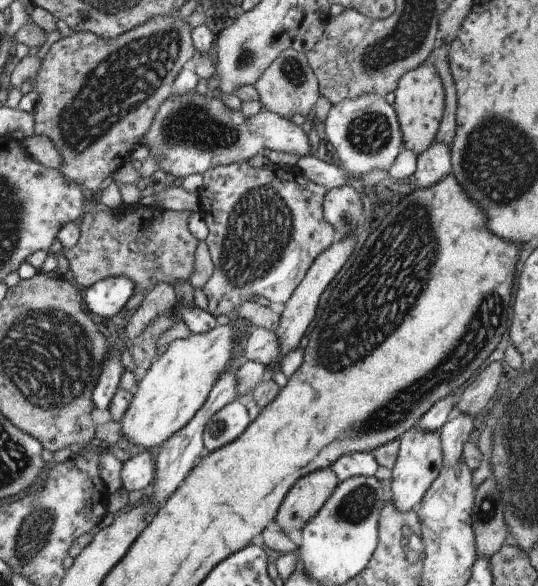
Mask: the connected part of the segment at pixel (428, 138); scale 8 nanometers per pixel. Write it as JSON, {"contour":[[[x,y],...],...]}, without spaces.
{"contour":[[[430,61],[424,62],[400,77],[394,94],[393,107],[403,136],[403,150],[422,154],[437,140],[437,132],[445,111],[445,90],[441,78]]]}

